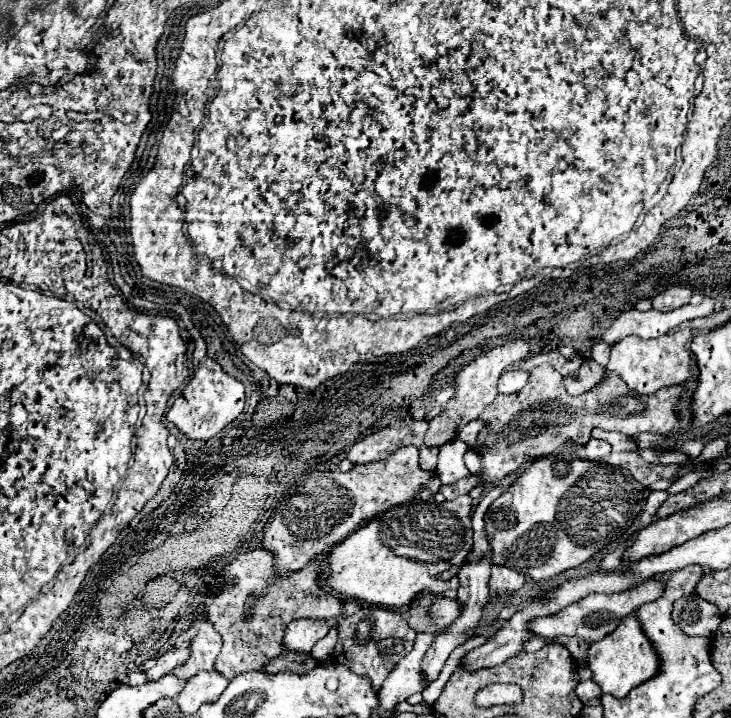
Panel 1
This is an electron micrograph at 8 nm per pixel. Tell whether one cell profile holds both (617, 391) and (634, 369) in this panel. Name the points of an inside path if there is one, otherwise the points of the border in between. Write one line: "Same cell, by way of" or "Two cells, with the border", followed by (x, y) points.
Two cells, with the border (606, 371), (615, 373), (629, 387), (629, 390), (641, 393), (642, 395), (653, 395), (662, 387), (680, 386)

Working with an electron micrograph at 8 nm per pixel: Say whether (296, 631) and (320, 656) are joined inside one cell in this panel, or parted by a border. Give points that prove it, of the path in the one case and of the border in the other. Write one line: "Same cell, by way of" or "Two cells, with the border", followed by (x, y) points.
Two cells, with the border (309, 653), (314, 648), (314, 645), (318, 643), (318, 641), (321, 641), (324, 637), (327, 637), (329, 635), (330, 629), (337, 628)

